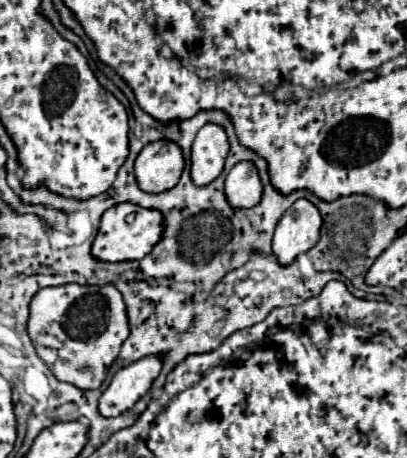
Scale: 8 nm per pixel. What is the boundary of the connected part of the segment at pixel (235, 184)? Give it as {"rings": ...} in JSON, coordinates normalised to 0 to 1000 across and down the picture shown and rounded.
{"rings":[[[582,354],[553,389],[553,428],[572,454],[622,454],[646,428],[646,402],[622,354]]]}

